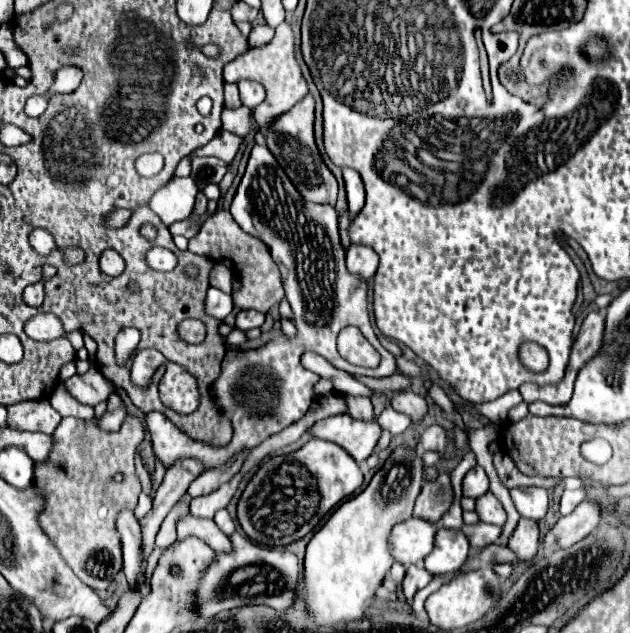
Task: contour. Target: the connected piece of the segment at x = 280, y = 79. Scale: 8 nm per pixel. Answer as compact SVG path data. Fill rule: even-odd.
M286 21L276 27L276 35L268 45L250 49L246 55L240 55L240 59L226 63L223 67L223 78L228 83L237 83L241 79L252 79L252 81L258 81L264 85L266 99L262 105L258 105L254 109L254 119L260 129L268 127L270 119L276 119L276 115L282 115L284 111L288 111L288 107L296 105L308 93L308 83L302 77L302 71L300 71L300 65L298 65L296 53L294 53L294 33Z

